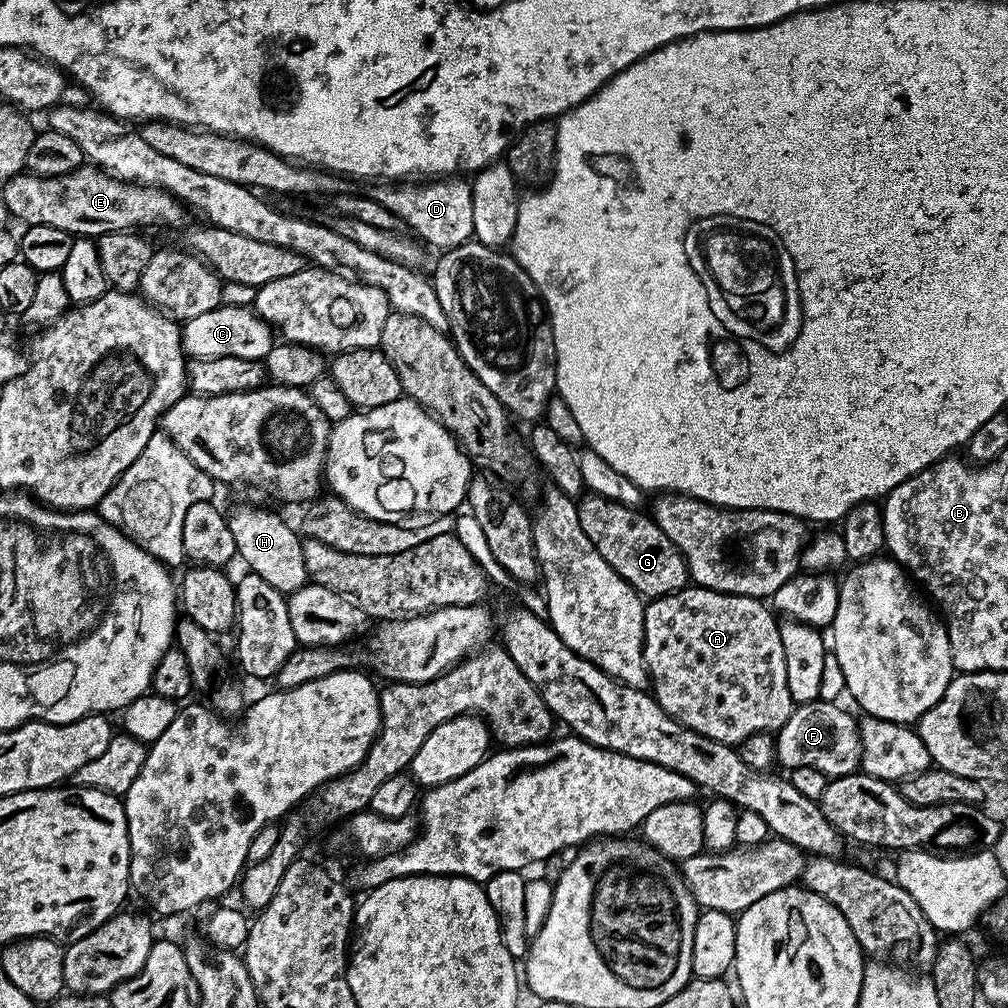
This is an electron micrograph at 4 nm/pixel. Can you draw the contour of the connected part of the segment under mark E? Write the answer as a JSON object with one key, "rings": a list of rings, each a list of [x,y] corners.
{"rings":[[[81,166],[70,174],[61,176],[33,176],[21,174],[13,176],[2,188],[2,199],[13,217],[24,220],[25,225],[41,224],[42,226],[58,226],[58,230],[66,230],[73,234],[111,234],[129,230],[144,230],[150,224],[165,224],[168,228],[180,230],[185,227],[185,205],[176,196],[164,192],[160,188],[147,188],[144,184],[128,184],[125,180],[116,180],[107,172],[95,166]]]}

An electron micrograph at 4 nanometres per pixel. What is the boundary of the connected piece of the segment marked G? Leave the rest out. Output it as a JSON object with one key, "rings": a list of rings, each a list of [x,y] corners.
{"rings":[[[587,493],[577,501],[577,510],[586,538],[641,597],[659,599],[679,591],[689,583],[688,565],[684,556],[645,511],[626,507],[625,504],[592,493]]]}

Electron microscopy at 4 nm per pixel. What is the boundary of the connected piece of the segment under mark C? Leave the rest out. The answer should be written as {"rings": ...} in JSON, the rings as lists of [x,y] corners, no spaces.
{"rings":[[[228,305],[206,310],[198,318],[190,318],[182,324],[184,351],[193,360],[206,358],[250,358],[264,362],[274,345],[274,329],[251,307]]]}

